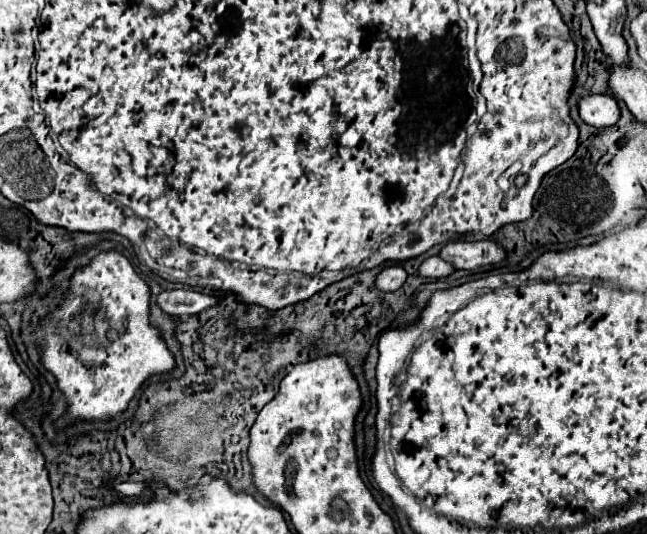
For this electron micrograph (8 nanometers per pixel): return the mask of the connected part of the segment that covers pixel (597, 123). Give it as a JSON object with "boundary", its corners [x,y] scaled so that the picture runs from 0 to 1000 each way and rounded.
{"boundary":[[[904,178],[895,185],[895,215],[917,238],[944,238],[957,223],[957,197],[944,178]]]}

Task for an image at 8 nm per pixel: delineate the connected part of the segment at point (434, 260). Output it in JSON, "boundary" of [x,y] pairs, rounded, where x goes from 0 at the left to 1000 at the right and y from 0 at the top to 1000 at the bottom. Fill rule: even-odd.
{"boundary":[[[660,481],[648,500],[648,511],[654,519],[672,519],[672,522],[691,519],[697,507],[700,507],[700,500],[694,493],[688,493],[685,485],[679,485],[679,481]]]}

